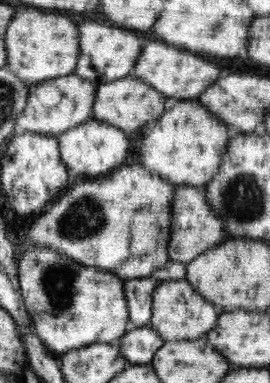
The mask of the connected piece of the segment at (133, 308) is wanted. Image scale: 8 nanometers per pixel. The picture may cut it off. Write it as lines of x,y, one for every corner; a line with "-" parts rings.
151,276
123,282
131,327
147,327
151,321
154,289
160,284

